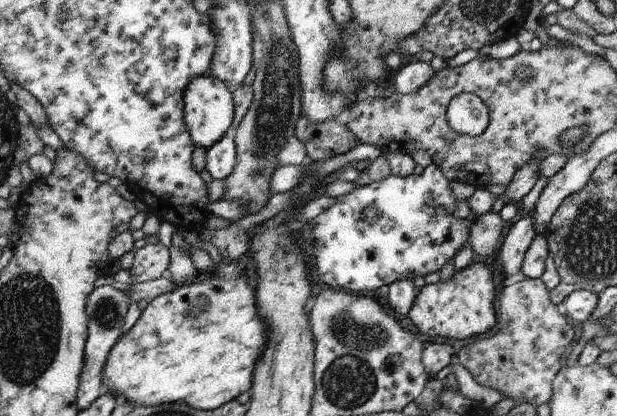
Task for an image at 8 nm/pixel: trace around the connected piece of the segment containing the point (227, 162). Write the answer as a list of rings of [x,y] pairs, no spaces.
[[[224,135],[207,149],[205,169],[214,180],[226,179],[237,162],[237,147],[233,136]]]

